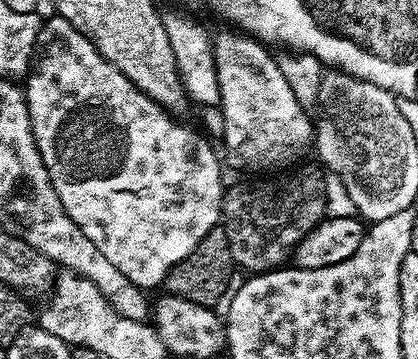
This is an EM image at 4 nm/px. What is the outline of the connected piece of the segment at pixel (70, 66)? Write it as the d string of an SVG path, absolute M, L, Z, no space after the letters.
M47 19L44 28L58 39L58 45L42 61L37 61L24 84L38 153L68 218L84 230L92 246L101 250L104 258L111 260L112 266L139 288L151 290L157 284L159 287L172 266L188 258L204 234L219 223L224 195L219 153L214 153L211 141L197 127L181 124L120 74L80 30L64 19L53 19Z

